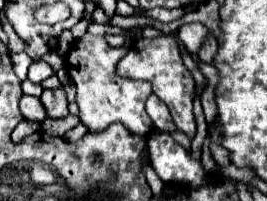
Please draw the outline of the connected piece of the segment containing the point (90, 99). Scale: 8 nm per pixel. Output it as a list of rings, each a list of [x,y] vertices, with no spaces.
[[[83,34],[73,44],[67,56],[77,56],[79,60],[77,66],[67,64],[67,74],[71,82],[77,86],[79,118],[91,132],[101,132],[113,122],[121,122],[129,132],[135,132],[137,136],[149,136],[149,132],[153,132],[153,122],[145,112],[145,102],[153,90],[149,82],[129,82],[115,74],[115,66],[125,54],[127,46],[113,48],[107,44],[105,36]]]

